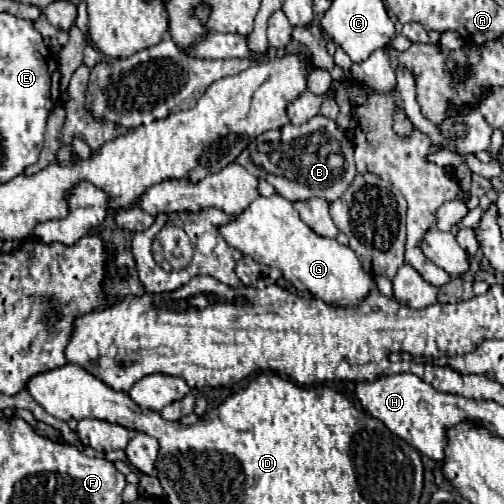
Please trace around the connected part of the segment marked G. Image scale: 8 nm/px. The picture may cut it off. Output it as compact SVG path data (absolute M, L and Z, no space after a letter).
M278 193L272 197L260 195L250 207L236 215L236 219L224 223L218 231L230 247L262 265L280 269L296 289L308 289L326 303L338 303L344 307L358 305L374 289L374 279L362 269L356 253L350 247L340 245L336 239L318 237L304 221L300 221L294 205Z

